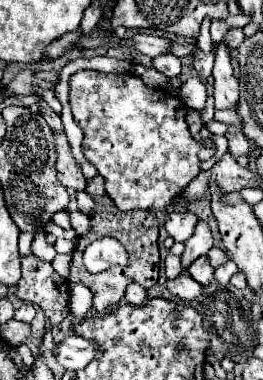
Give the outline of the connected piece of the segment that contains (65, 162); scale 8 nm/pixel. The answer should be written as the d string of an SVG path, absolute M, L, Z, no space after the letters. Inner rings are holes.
M56 134L56 152L58 152L56 170L58 170L58 180L62 182L62 186L66 186L68 190L72 188L74 192L84 192L88 178L82 174L80 166L72 158L66 134Z

